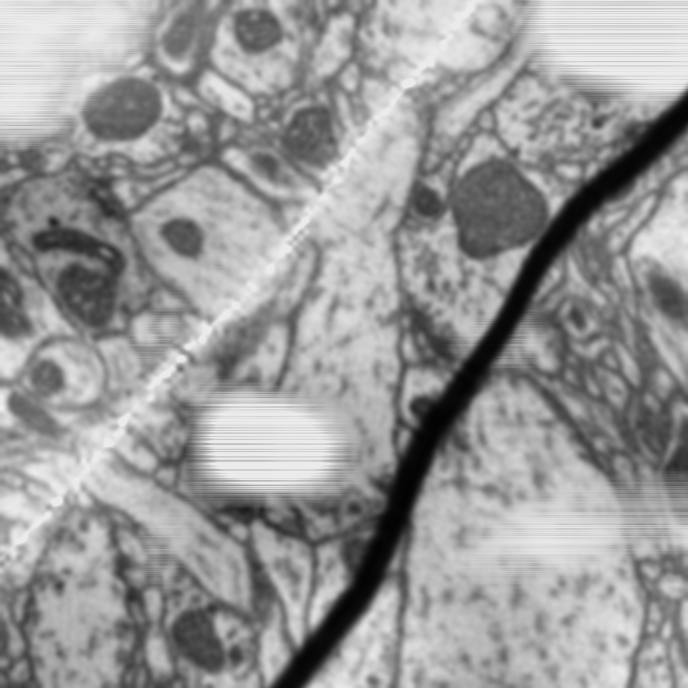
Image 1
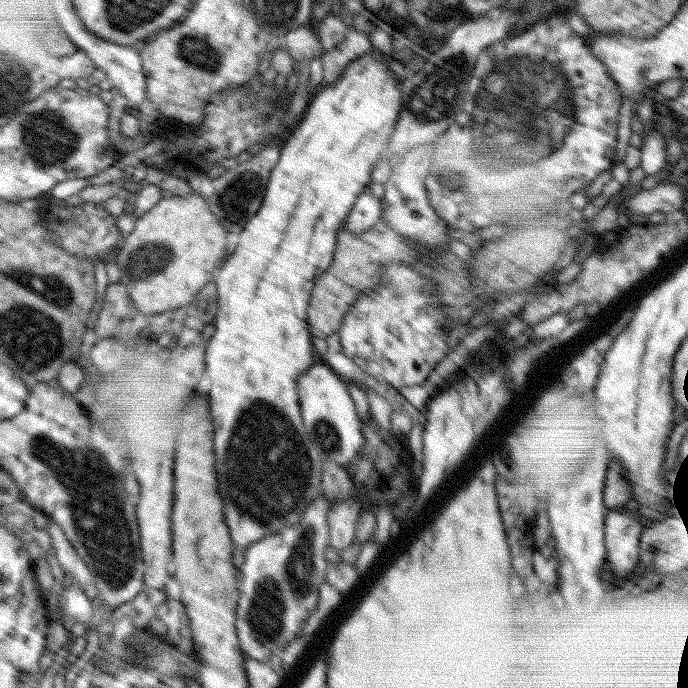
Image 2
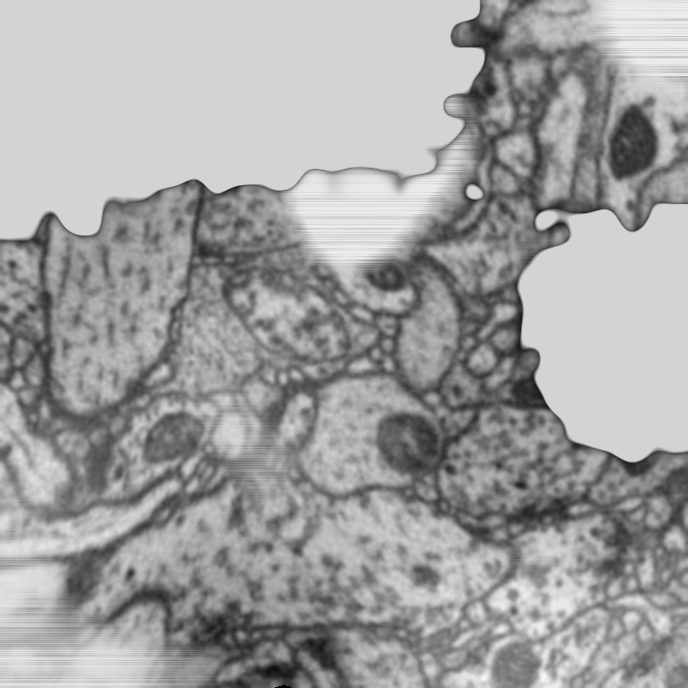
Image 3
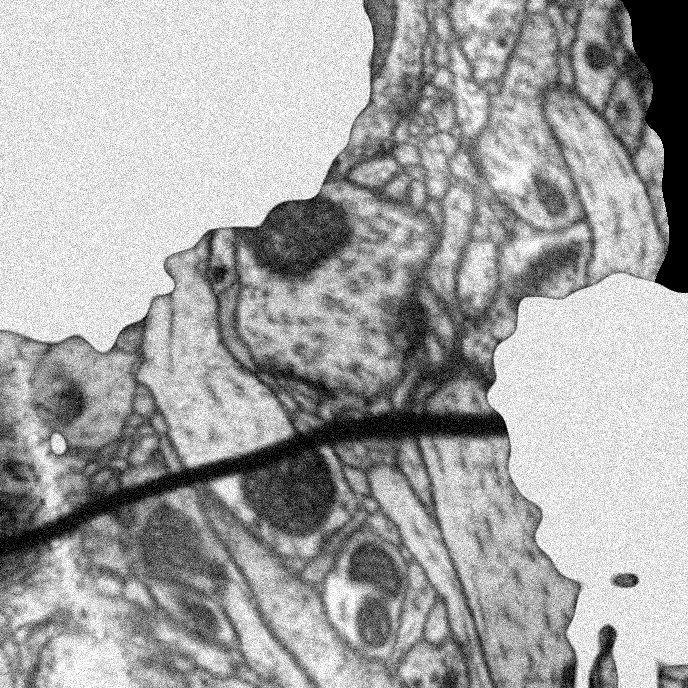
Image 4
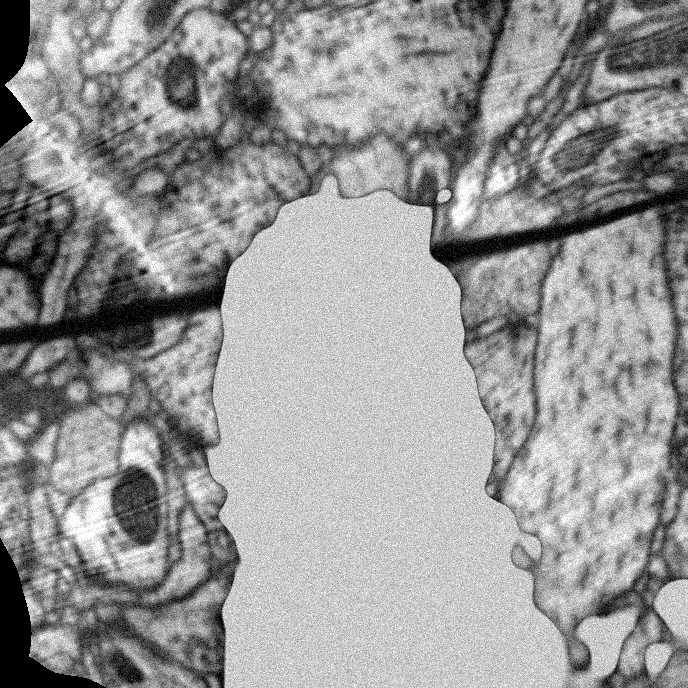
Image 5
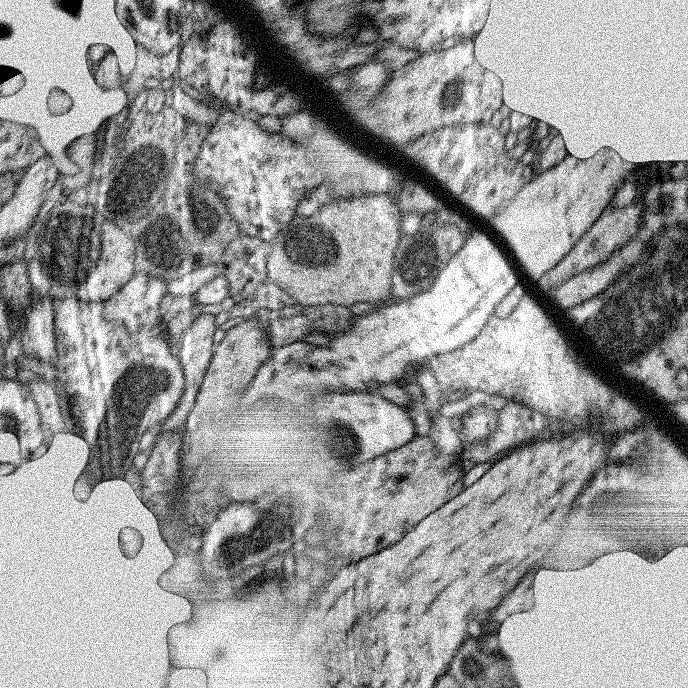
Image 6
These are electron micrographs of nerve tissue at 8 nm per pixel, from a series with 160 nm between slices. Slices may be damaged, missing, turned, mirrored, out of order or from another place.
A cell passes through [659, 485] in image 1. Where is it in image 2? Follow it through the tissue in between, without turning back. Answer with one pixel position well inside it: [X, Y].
[575, 510]

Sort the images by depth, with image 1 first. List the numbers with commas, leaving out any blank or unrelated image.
1, 4, 2, 6, 5, 3

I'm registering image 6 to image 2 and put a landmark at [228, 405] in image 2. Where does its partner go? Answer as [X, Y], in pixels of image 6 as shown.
[258, 386]

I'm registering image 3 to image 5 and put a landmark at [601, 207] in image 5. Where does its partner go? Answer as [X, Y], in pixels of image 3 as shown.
[135, 380]

